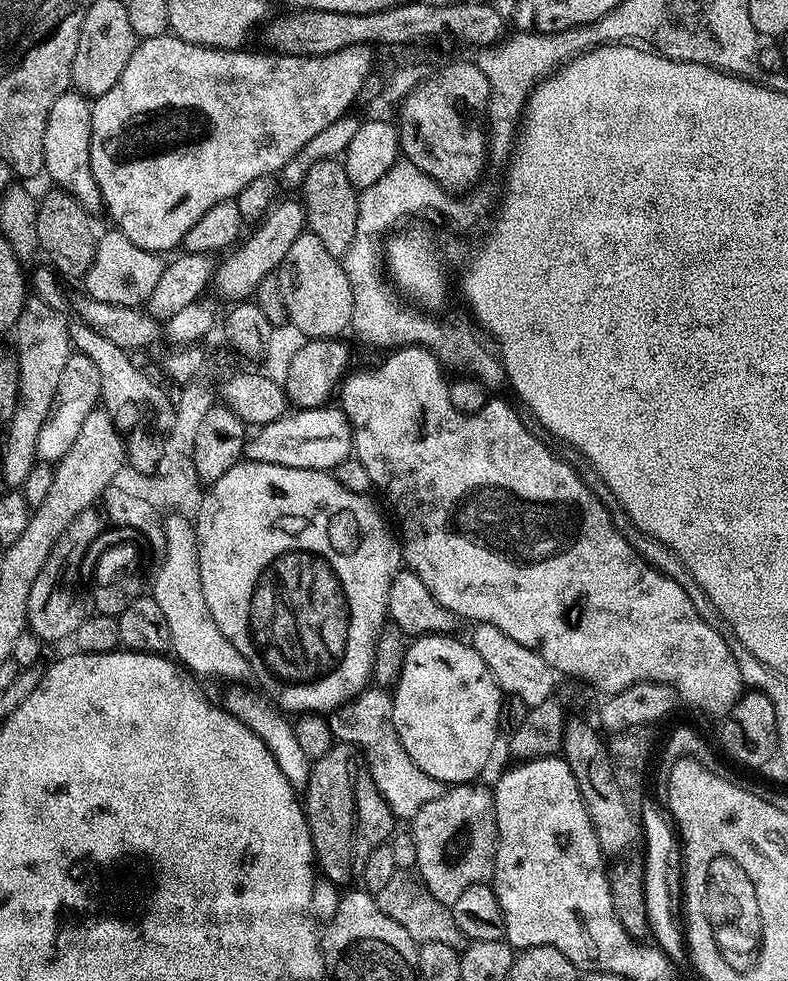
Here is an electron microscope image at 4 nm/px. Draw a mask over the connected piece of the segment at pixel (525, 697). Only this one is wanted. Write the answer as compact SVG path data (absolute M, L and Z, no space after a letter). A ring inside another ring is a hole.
M476 624L473 627L470 643L472 649L486 662L490 674L496 679L496 685L501 693L517 696L529 709L553 699L552 691L556 688L558 673L555 668L551 668L542 657L534 650L522 646L522 642L514 642L510 634L502 634L498 626L493 624Z

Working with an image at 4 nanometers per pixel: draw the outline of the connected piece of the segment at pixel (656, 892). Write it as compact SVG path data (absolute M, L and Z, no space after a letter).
M652 806L645 807L642 817L642 836L644 832L644 844L646 849L644 852L644 889L646 890L646 910L648 911L648 927L650 929L651 939L658 945L660 951L667 954L668 959L673 962L679 962L680 959L685 959L686 956L686 940L682 935L682 928L676 925L676 920L672 917L672 896L668 893L668 867L672 864L672 836L674 840L674 828L666 819L665 813Z

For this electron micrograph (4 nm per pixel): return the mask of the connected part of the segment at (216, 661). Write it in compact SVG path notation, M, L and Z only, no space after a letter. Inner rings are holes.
M183 515L170 516L172 517L168 520L166 518L164 522L166 554L154 582L152 597L158 602L169 623L173 653L176 652L187 664L185 667L195 675L222 676L228 682L245 681L250 672L248 663L234 644L222 634L206 605L205 595L202 594L195 525Z

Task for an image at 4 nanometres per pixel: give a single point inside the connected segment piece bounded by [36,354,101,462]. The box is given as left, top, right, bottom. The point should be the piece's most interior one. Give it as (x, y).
(78, 394)

